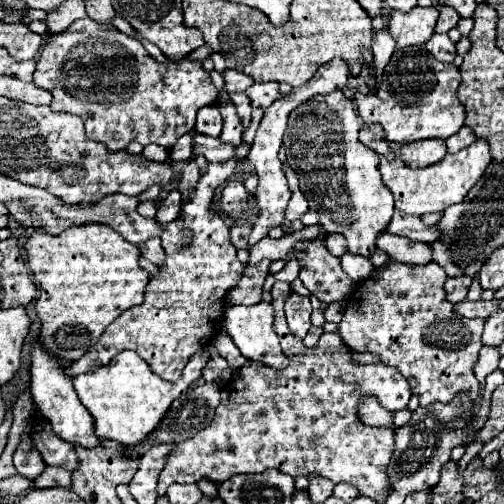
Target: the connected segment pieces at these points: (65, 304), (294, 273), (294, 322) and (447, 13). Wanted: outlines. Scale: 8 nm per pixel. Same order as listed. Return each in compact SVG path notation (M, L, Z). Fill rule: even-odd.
M82 224L72 226L66 232L52 236L46 230L36 230L24 244L30 270L38 286L36 312L42 322L42 340L50 354L66 358L68 362L80 360L102 336L108 324L112 324L124 310L142 304L144 286L150 280L150 274L140 268L140 250L138 246L122 240L118 232L106 224Z
M290 258L290 260L286 262L286 266L284 266L280 272L276 272L276 274L274 274L274 278L276 278L276 280L292 282L292 280L296 280L296 278L298 278L298 270L300 270L300 262L298 262L296 258Z
M290 292L286 304L284 304L284 312L286 312L286 320L288 320L288 328L294 336L304 338L308 334L310 324L310 300L306 296L300 296L296 292Z
M442 6L440 16L438 16L438 24L436 24L436 32L448 32L450 28L454 28L458 24L458 20L460 20L460 16L454 8Z

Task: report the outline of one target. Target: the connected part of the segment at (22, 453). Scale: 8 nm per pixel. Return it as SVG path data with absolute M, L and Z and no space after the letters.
M32 424L26 426L26 430L22 434L22 442L14 452L14 466L20 476L34 480L46 468L46 464L44 464L42 456L30 444L30 430L32 430Z

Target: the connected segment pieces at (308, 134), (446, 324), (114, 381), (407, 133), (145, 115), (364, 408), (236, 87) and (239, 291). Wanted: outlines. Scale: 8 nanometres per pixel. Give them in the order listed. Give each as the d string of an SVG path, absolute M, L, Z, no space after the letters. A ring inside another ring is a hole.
M336 90L314 96L294 108L292 116L288 116L284 148L288 164L298 174L300 188L306 194L310 208L322 214L320 224L324 230L344 234L348 252L370 256L376 250L376 236L384 232L392 218L394 196L380 180L380 156L360 144L360 128L362 120L356 114L354 100L346 98L342 90ZM352 222L358 222L358 230L346 230Z
M388 260L384 268L376 268L356 288L354 296L346 304L342 322L338 324L338 336L346 346L356 352L374 352L384 364L398 368L410 382L412 392L420 396L420 406L428 406L434 400L450 402L456 392L474 392L478 388L478 380L474 378L474 362L482 348L480 336L484 320L456 316L454 304L448 302L444 292L446 280L446 272L436 262L424 266L406 266Z
M124 350L116 354L116 358L112 358L106 366L100 366L96 372L90 374L76 376L72 378L72 382L80 402L94 418L96 436L100 440L110 438L124 446L134 446L158 426L158 422L170 408L172 400L184 394L188 386L202 376L202 368L208 362L208 358L210 358L208 350L196 352L196 356L192 356L192 360L184 370L184 376L178 382L166 382L160 376L156 376L136 352Z
M424 46L420 48L404 48L396 50L392 54L390 64L384 72L384 84L376 90L376 94L360 96L356 94L356 102L360 102L360 118L370 124L378 122L384 128L384 138L390 142L414 142L424 138L448 138L458 132L458 128L464 124L464 106L456 98L456 90L460 84L460 72L454 64L438 62Z
M88 16L76 20L68 30L60 34L50 34L38 58L34 84L38 88L52 92L54 96L52 110L78 114L84 120L88 138L106 144L110 150L122 150L132 140L140 142L142 146L158 144L170 148L180 136L184 136L194 128L196 112L202 106L214 104L218 94L218 90L210 80L210 74L202 68L200 62L182 60L174 66L164 66L156 62L138 40L122 34L112 24L98 24ZM102 50L120 50L120 52L118 54L114 52L114 56L108 58L100 56Z
M366 398L360 404L360 418L370 426L392 426L392 412L384 410L374 398Z
M224 70L224 86L228 92L246 92L250 88L250 84L254 84L254 80L238 70Z
M262 260L256 266L246 266L244 276L228 292L230 304L244 304L244 306L254 306L262 300L264 278L270 272L270 260Z

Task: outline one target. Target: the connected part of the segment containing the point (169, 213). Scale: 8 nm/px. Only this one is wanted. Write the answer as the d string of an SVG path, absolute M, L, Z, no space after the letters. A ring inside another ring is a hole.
M170 190L168 196L164 196L164 200L160 202L156 220L158 220L158 222L164 222L164 224L176 220L178 214L180 214L180 202L182 202L180 192L178 192L178 190Z

